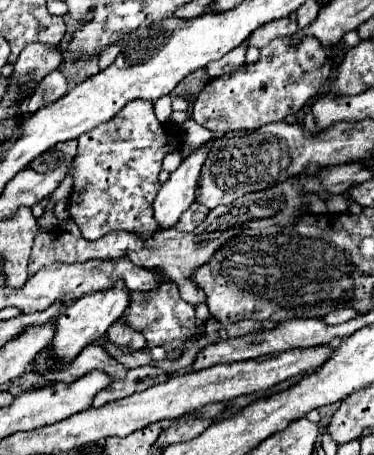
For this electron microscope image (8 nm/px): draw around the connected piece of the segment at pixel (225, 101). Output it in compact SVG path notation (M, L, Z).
M278 37L262 49L258 63L244 65L232 75L212 79L198 95L192 119L214 135L224 135L228 131L254 131L262 125L284 121L286 115L300 111L308 99L320 93L322 83L328 81L332 73L332 65L316 39L306 37L298 47L290 47L288 41L290 37Z

